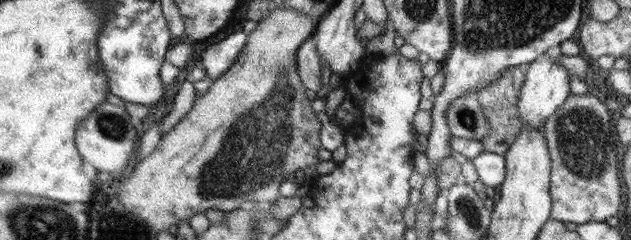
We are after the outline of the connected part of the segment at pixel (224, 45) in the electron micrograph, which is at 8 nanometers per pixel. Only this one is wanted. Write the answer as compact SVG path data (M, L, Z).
M238 31L203 49L200 59L205 75L217 80L227 69L230 69L240 55L247 35L248 33L244 31Z

